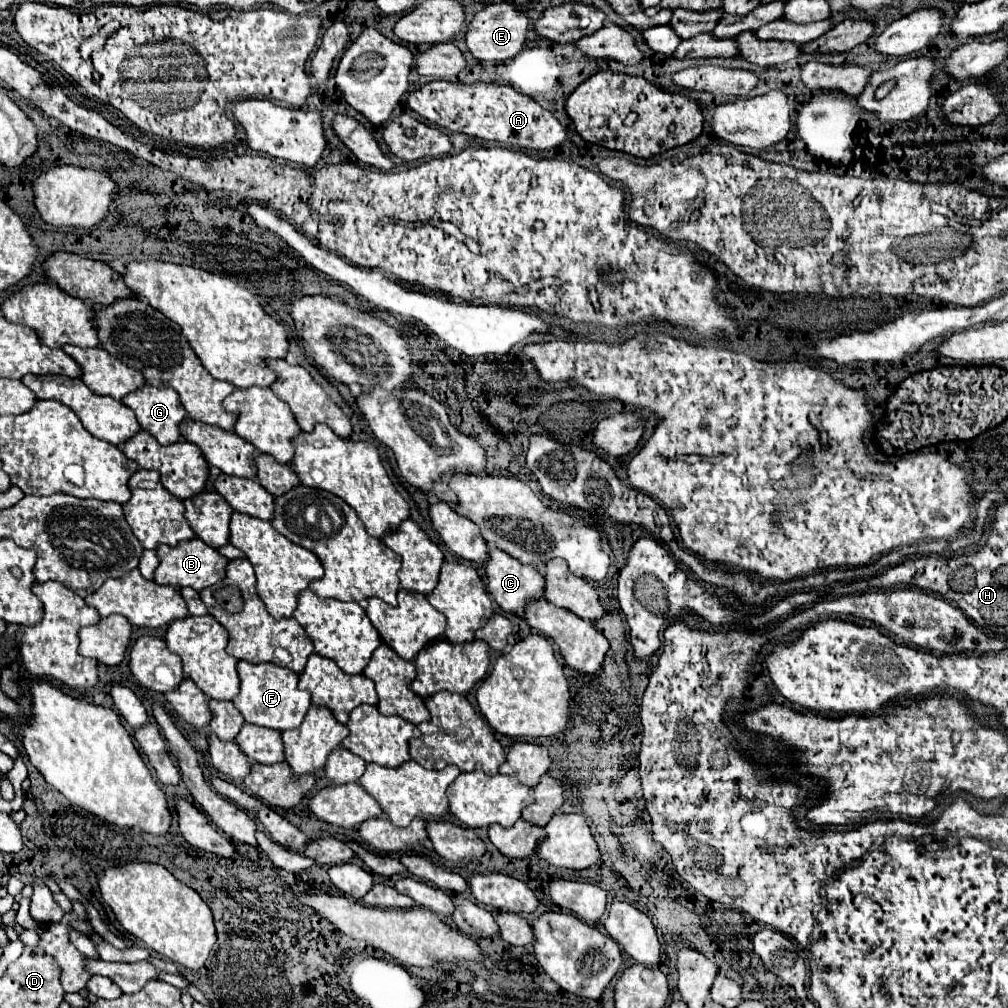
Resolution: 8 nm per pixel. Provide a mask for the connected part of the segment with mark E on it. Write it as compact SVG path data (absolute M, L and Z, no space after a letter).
M499 2L499 4L489 4L487 8L475 14L475 18L467 28L465 40L467 40L467 48L477 60L509 60L523 50L527 30L529 30L527 12L517 8L515 4Z

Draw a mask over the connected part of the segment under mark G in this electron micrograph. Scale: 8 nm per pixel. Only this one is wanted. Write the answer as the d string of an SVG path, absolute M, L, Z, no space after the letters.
M145 384L141 390L127 394L121 402L135 412L141 430L153 434L159 444L171 444L181 438L179 424L187 418L187 412L173 388Z

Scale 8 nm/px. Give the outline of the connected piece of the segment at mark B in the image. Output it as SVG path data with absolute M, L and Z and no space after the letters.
M199 538L193 540L185 540L179 546L157 546L157 558L159 558L159 566L155 568L155 582L159 584L169 584L175 588L183 588L183 586L191 586L193 590L203 590L209 588L217 582L221 582L225 578L225 566L227 566L227 558L221 556L215 548L207 546L205 542L201 542Z

